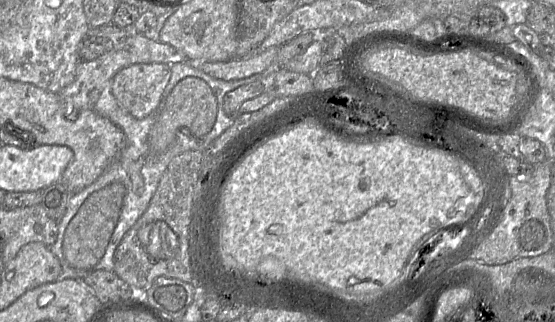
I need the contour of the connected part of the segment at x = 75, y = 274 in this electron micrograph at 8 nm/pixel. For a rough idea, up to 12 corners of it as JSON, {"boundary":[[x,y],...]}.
{"boundary":[[171,65],[136,119],[108,81],[94,111],[125,135],[71,194],[50,250],[61,277],[113,271],[169,162],[233,124],[224,81]]}

